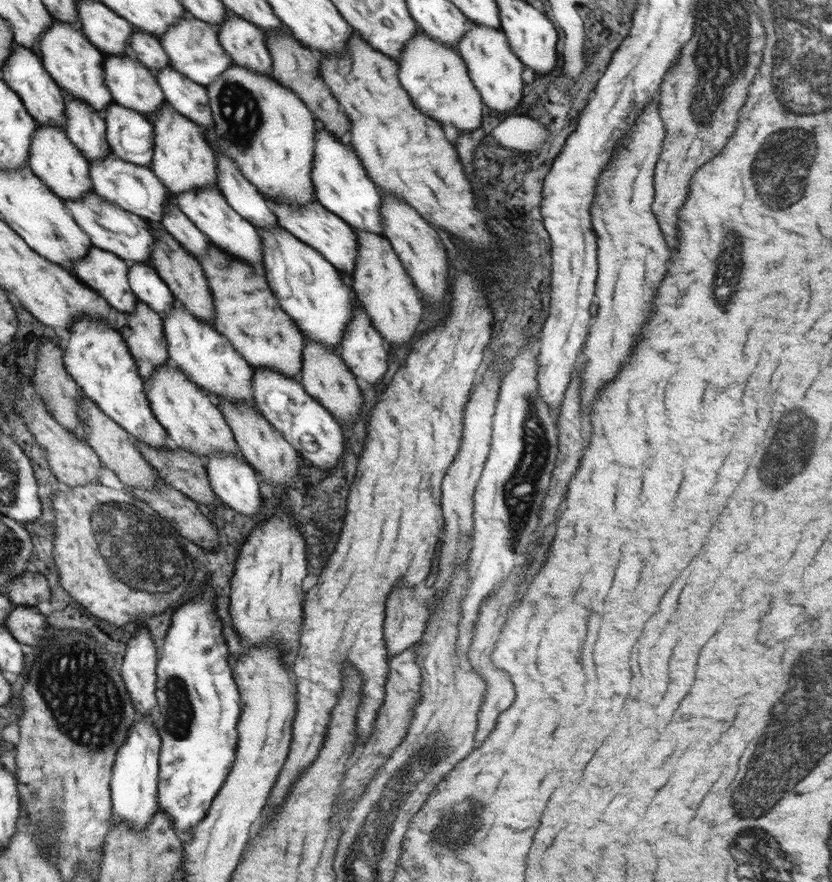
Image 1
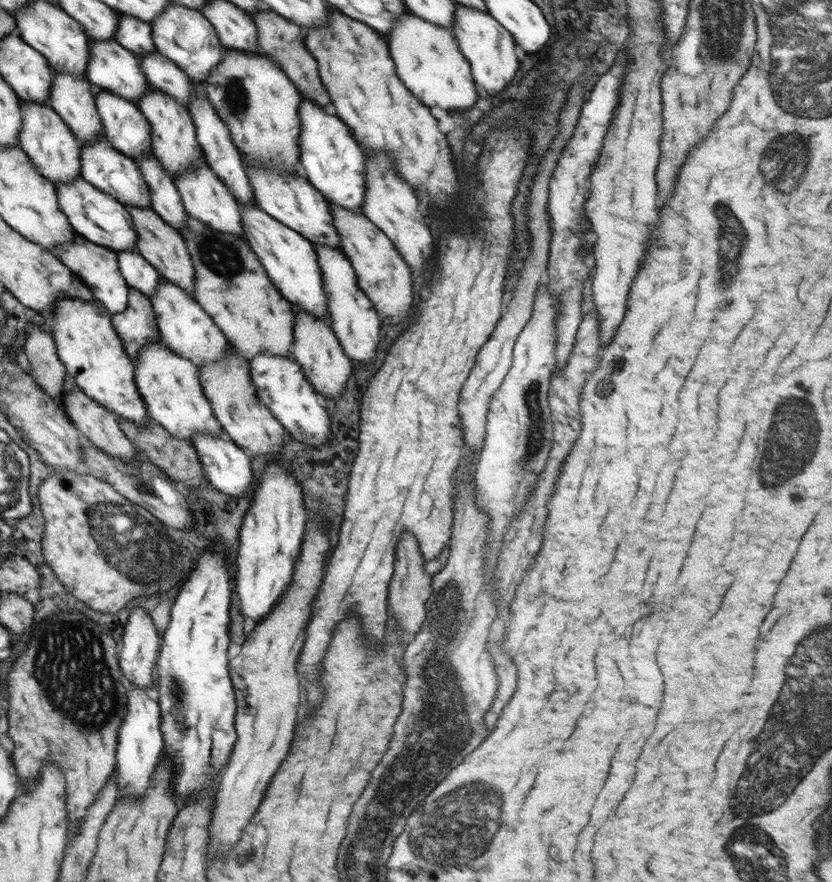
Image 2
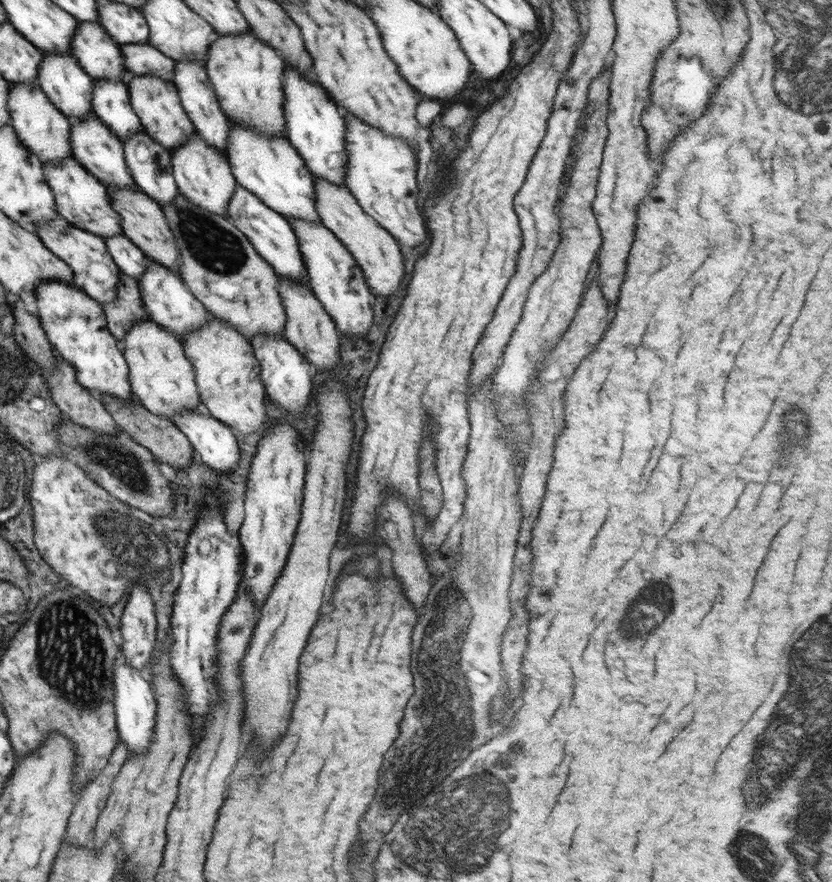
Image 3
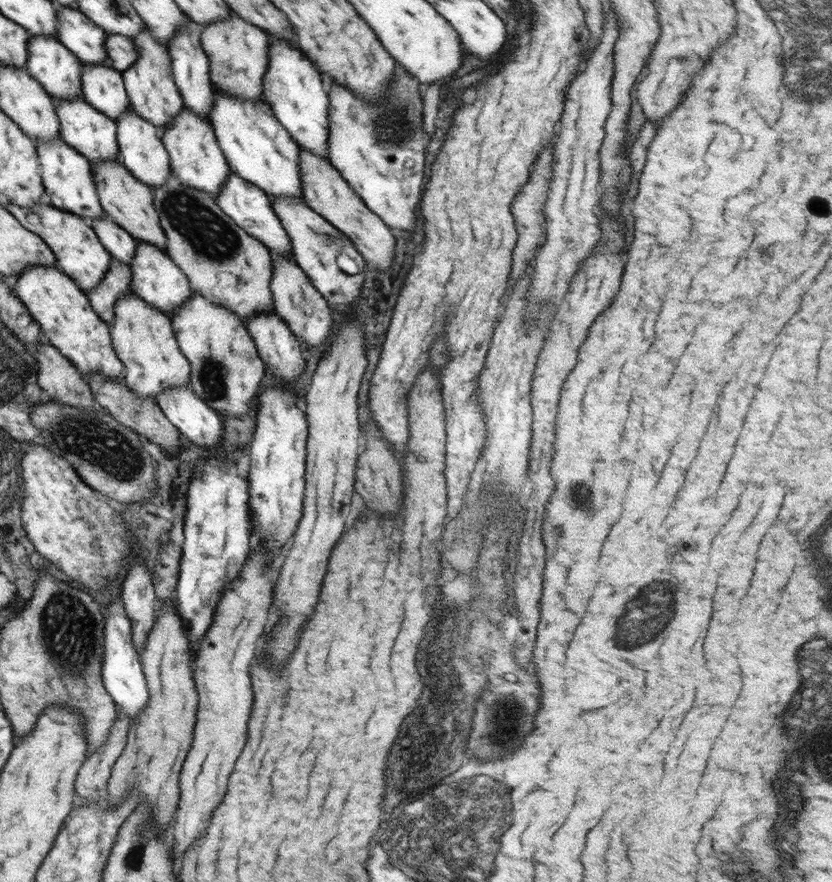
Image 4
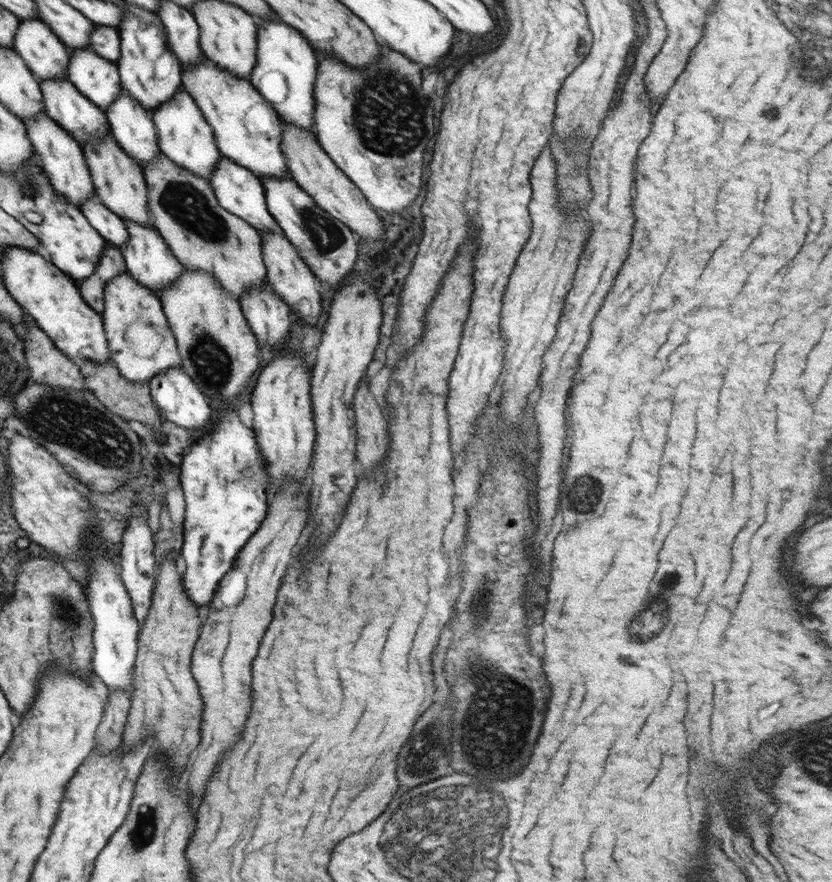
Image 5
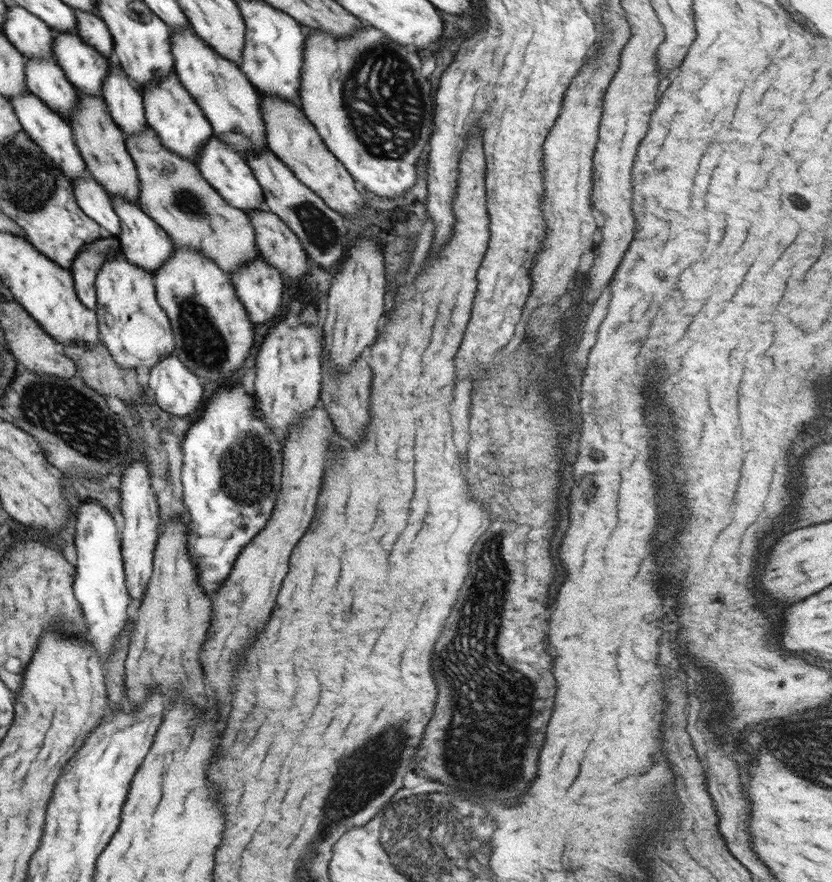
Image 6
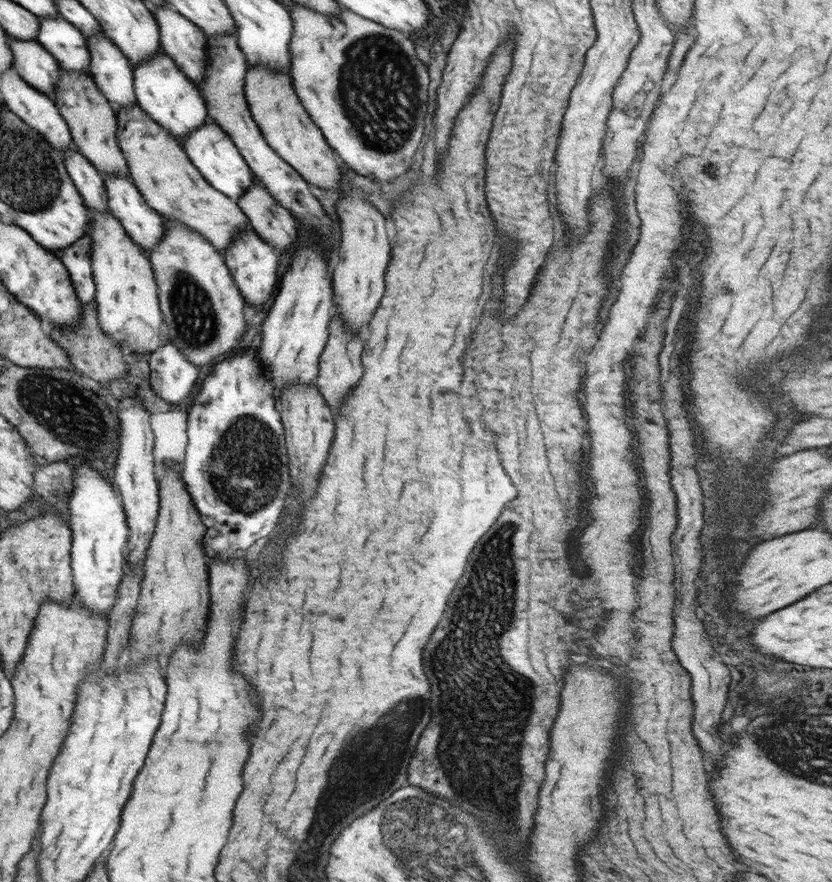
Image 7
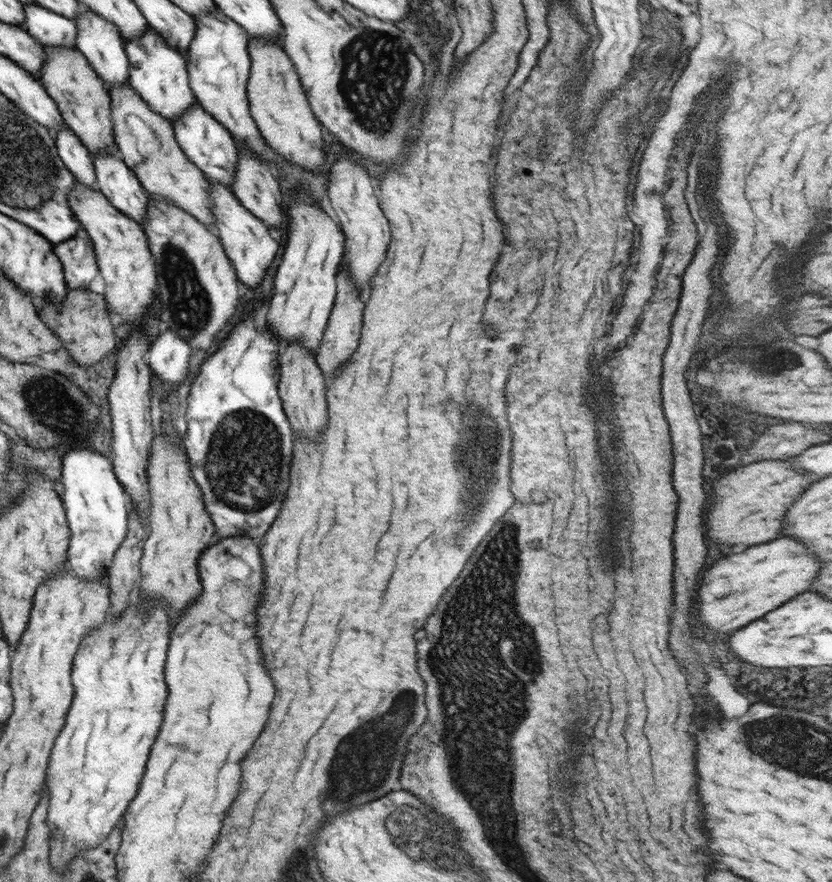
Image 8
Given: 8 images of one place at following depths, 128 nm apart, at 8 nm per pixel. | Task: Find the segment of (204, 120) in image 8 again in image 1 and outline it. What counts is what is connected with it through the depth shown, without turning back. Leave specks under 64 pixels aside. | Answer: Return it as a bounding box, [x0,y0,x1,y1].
[258,227,354,354]

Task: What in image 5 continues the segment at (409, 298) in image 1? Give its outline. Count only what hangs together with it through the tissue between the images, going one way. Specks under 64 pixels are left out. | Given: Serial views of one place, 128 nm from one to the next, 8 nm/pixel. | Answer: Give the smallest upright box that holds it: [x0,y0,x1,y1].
[280,118,384,242]

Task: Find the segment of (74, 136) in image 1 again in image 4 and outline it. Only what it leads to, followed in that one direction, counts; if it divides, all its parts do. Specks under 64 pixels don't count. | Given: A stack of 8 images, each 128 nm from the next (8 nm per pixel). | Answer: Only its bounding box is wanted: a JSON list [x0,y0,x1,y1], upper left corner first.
[26,36,83,101]

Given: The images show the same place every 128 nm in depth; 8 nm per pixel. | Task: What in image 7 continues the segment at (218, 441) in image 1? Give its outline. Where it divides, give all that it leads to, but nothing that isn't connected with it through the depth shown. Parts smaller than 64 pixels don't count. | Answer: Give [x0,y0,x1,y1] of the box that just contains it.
[88,208,166,357]

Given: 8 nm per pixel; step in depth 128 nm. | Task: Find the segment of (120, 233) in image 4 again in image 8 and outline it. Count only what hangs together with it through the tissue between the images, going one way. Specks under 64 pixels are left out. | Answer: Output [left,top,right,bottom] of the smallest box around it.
[55,123,97,190]

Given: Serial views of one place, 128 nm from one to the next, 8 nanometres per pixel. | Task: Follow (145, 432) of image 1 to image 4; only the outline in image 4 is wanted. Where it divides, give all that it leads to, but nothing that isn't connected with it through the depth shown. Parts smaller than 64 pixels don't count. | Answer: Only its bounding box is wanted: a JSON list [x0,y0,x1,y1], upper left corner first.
[15,266,125,382]

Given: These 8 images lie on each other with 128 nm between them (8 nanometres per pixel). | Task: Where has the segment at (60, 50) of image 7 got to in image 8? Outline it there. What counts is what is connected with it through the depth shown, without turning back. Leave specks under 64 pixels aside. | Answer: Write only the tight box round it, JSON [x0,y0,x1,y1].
[24,4,77,48]

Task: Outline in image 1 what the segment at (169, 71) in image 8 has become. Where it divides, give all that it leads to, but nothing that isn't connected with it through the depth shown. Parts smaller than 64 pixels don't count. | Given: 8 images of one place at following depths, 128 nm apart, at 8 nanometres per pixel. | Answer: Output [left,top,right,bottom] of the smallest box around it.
[176,186,264,271]

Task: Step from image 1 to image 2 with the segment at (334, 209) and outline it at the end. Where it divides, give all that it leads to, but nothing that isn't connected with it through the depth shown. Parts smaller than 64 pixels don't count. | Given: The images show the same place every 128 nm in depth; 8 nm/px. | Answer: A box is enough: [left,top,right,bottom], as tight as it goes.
[300,96,366,212]

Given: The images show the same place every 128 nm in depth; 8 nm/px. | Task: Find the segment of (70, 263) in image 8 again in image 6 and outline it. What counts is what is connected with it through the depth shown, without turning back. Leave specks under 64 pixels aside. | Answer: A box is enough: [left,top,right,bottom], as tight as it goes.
[72,235,120,309]

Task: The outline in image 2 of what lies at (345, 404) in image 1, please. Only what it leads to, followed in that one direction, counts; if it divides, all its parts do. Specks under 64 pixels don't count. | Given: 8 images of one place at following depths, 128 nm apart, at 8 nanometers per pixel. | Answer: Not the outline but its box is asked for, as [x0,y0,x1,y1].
[290,310,353,399]

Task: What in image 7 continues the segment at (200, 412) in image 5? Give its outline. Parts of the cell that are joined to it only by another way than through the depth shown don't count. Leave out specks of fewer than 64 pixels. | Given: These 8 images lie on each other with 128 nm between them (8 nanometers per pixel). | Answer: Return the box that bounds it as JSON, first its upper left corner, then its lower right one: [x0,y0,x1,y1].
[148,342,199,407]

